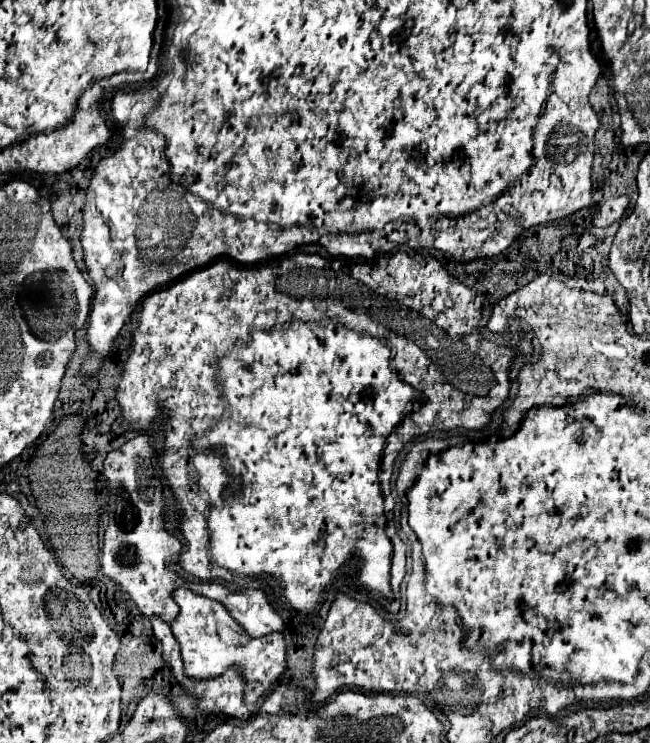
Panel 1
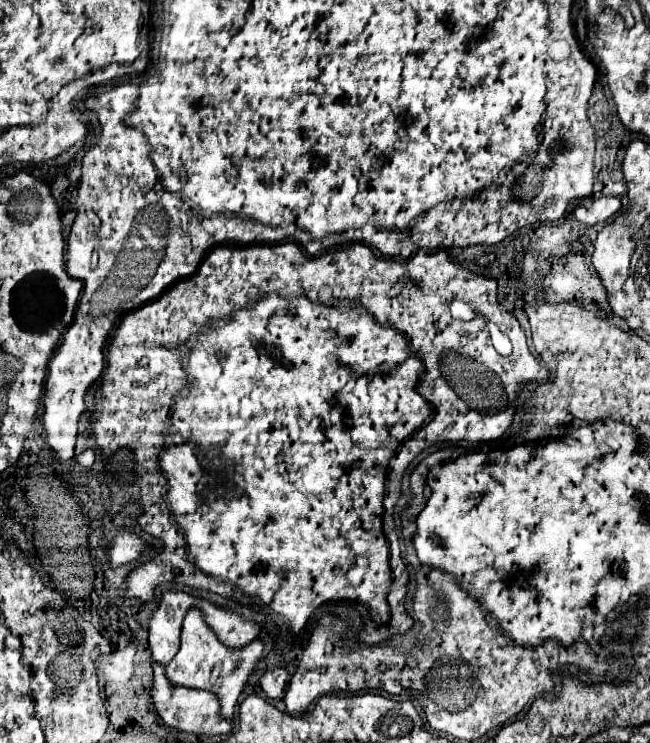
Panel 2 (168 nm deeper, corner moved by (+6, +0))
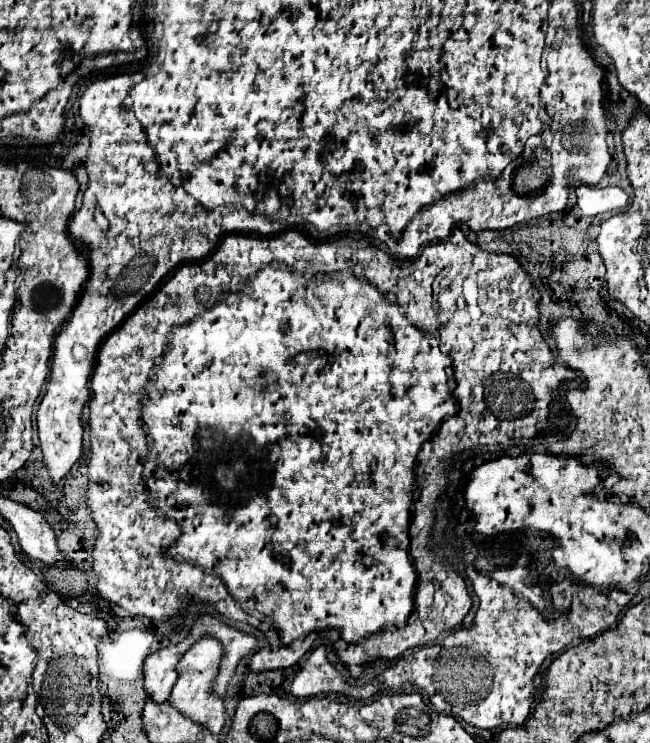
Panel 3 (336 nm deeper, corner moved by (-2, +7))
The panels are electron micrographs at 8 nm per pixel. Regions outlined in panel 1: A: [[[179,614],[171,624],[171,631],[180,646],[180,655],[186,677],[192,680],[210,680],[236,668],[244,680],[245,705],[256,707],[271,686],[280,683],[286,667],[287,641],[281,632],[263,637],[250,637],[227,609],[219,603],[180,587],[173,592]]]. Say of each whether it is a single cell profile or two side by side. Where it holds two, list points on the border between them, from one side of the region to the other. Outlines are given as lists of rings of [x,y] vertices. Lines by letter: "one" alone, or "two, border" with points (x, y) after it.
A: one

